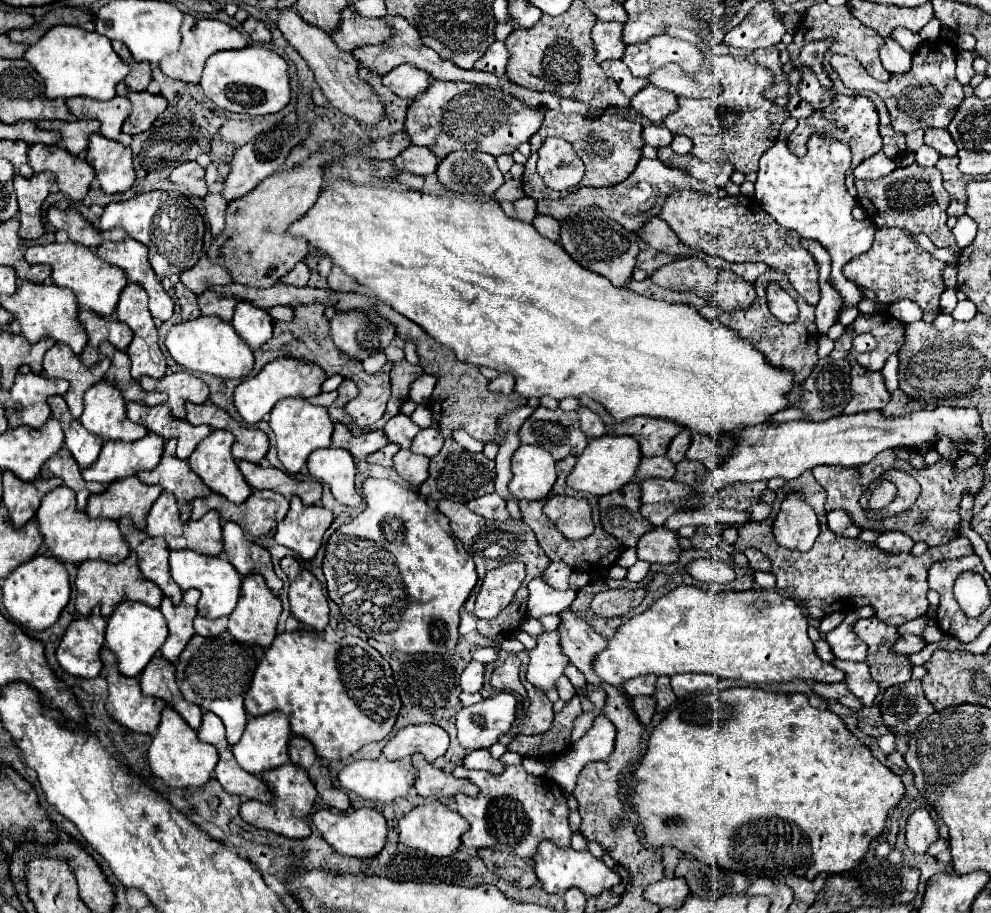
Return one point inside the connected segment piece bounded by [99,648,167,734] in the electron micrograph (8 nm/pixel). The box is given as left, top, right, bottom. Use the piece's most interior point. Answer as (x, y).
(126, 705)

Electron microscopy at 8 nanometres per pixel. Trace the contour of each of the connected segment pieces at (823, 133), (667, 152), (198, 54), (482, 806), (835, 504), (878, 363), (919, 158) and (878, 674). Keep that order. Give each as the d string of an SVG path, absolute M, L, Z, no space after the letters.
M843 94L835 96L833 102L831 102L827 108L815 110L811 116L799 120L797 128L795 128L795 130L789 134L789 138L787 138L789 150L799 158L805 156L805 152L807 152L807 140L809 140L813 134L817 134L817 136L821 136L821 138L827 138L827 140L843 140L843 142L851 148L852 161L850 168L845 174L845 186L847 192L849 192L851 196L855 196L855 194L857 194L857 192L855 192L855 178L853 175L855 166L859 166L861 160L865 160L865 158L877 154L883 145L879 133L879 114L877 114L873 102L871 102L869 98L865 98L865 96L843 96Z
M669 146L665 148L659 148L659 160L667 166L673 166L673 168L679 168L679 170L685 170L689 172L693 178L709 184L709 186L715 186L715 188L725 188L727 182L729 182L729 176L733 172L733 164L725 162L725 164L719 164L719 162L701 162L697 160L693 154L675 154Z
M185 16L183 26L181 26L181 34L183 34L183 42L177 54L171 54L167 58L163 58L163 62L159 64L159 68L173 80L183 80L183 82L191 82L191 84L199 84L201 80L201 72L203 66L207 62L209 56L213 56L219 50L241 50L245 46L249 46L249 38L243 36L239 30L231 28L229 24L223 24L219 20L207 20L207 18L193 18L193 16Z
M521 764L505 766L497 776L483 770L467 770L463 766L457 766L453 774L479 786L477 798L469 798L465 794L455 796L457 812L471 824L471 828L461 836L465 848L493 848L521 858L531 858L535 856L541 840L551 840L561 848L569 846L569 808L565 794L561 790L557 792L557 784L551 778L543 776L541 780L539 776L531 776Z
M819 466L813 468L815 480L825 488L827 502L825 510L845 510L855 524L861 528L877 528L865 518L865 512L859 506L859 496L867 490L867 482L863 484L859 468L841 468L841 466Z
M861 314L851 326L847 326L845 334L835 342L835 348L831 352L831 358L845 358L851 350L851 340L857 334L869 332L877 338L877 348L873 352L861 354L857 360L863 368L867 370L881 370L885 360L899 350L901 342L903 342L903 334L905 334L905 326L887 316L887 314Z
M921 146L917 152L915 152L915 162L921 164L921 166L935 166L939 160L939 154L929 148L929 146Z
M871 616L871 618L861 618L861 620L857 620L857 622L853 624L853 630L855 630L855 634L868 646L865 662L867 662L870 667L873 680L879 682L879 696L883 696L885 688L889 688L891 684L901 684L901 682L907 682L907 680L911 678L911 662L909 662L909 658L907 658L907 656L895 656L895 654L891 652L893 642L899 638L895 626L883 624L879 618Z

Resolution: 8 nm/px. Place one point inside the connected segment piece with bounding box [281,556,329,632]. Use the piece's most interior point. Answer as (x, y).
(308, 604)

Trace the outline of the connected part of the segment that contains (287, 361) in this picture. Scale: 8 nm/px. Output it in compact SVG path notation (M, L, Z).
M277 358L277 360L269 362L257 376L243 380L235 388L235 408L237 408L239 416L247 424L253 426L259 420L267 418L269 412L273 410L275 402L281 398L289 398L289 396L311 398L311 396L321 394L321 384L325 378L327 378L325 372L311 362L303 362L303 360L295 360L295 358Z

